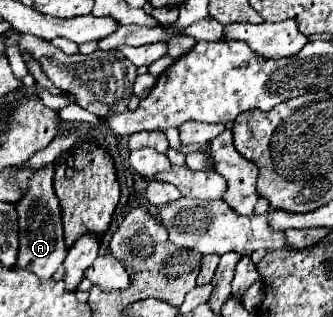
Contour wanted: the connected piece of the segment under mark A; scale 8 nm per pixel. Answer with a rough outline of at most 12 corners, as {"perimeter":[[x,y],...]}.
{"perimeter":[[54,165],[16,205],[16,267],[50,279],[68,255]]}

